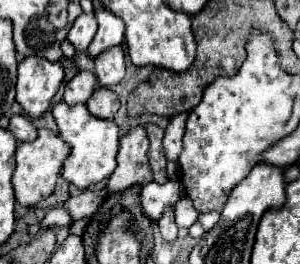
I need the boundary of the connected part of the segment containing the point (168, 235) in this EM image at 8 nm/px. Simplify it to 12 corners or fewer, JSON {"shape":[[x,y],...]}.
{"shape":[[166,208],[158,220],[160,234],[166,242],[174,242],[178,226],[174,208]]}

